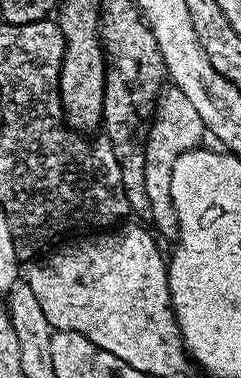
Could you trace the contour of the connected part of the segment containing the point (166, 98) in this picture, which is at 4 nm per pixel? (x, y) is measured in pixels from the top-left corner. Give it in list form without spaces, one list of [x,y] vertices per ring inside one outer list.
[[[175,87],[166,88],[157,99],[157,108],[153,110],[149,123],[149,133],[145,136],[143,163],[143,187],[147,187],[149,200],[148,216],[153,217],[152,228],[162,238],[165,236],[173,239],[177,236],[177,212],[175,203],[171,199],[171,171],[179,155],[198,148],[202,144],[201,136],[206,136],[206,133],[203,119],[199,119],[199,111],[195,111],[191,99],[187,99],[187,95],[183,95],[183,91]]]

